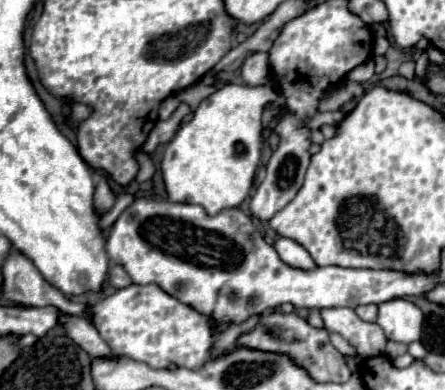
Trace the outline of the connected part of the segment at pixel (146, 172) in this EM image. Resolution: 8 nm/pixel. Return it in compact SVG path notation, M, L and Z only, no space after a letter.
M144 154L144 156L142 156L142 162L140 162L140 172L138 172L138 176L136 176L136 182L142 184L142 182L150 180L152 174L154 174L154 164L152 164L150 158Z

